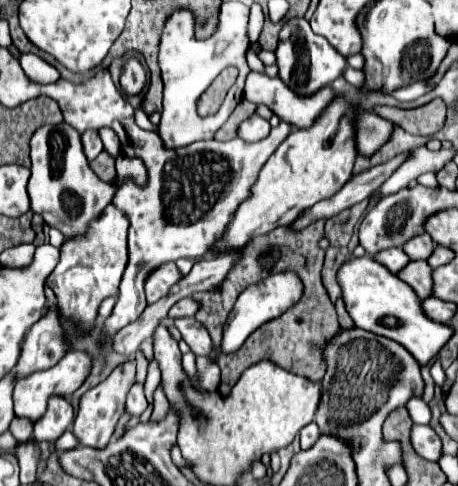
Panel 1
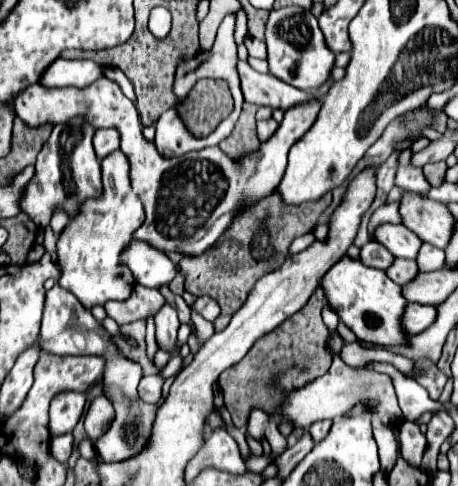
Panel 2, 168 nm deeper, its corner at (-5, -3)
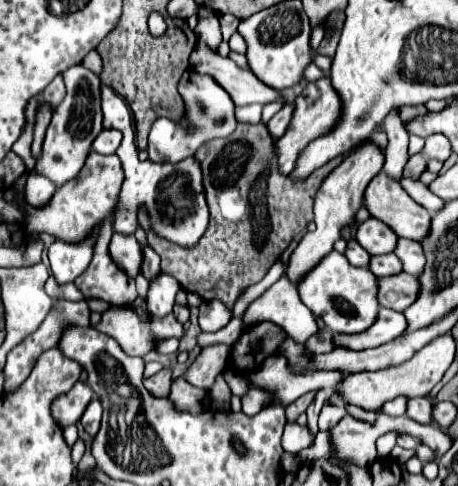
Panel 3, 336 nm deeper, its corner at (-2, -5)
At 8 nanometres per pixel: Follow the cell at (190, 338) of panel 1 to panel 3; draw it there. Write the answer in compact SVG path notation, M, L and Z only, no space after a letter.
M144 245L142 253L144 253L144 257L142 257L142 273L144 273L144 277L148 281L152 281L160 271L160 257L150 245Z

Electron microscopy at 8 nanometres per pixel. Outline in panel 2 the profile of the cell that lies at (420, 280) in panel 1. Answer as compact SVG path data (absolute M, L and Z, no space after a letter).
M395 259L393 265L387 269L387 275L397 283L397 285L405 285L409 281L413 281L413 277L417 277L419 269L417 263L411 259Z

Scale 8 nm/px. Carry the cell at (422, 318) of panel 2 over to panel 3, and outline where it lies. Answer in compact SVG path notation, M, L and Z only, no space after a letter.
M380 307L378 319L374 321L372 327L368 327L366 331L358 333L358 335L332 333L332 343L334 343L334 347L362 351L362 349L370 349L370 347L378 347L378 345L394 341L396 337L400 337L404 333L404 329L406 329L406 319L402 313Z

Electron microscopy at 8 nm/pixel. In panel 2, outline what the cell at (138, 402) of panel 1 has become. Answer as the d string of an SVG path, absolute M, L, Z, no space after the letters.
M149 375L143 377L139 383L139 397L145 403L159 403L161 401L161 387L163 387L163 377L161 375Z

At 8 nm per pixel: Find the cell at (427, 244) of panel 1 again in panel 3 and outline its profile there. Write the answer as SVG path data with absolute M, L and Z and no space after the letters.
M370 217L356 229L356 241L370 253L370 255L382 255L392 253L396 247L398 235L386 223L378 223L378 219Z

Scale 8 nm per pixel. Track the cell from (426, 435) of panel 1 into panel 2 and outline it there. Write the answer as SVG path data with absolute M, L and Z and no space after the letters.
M403 421L401 427L399 427L399 440L403 457L409 463L413 463L413 466L419 467L421 459L423 459L423 453L427 449L427 439L421 433L419 425L411 423L411 421Z

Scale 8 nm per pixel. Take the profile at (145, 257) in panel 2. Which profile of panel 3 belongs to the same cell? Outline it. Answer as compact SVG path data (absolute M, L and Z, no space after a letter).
M114 231L108 251L110 251L112 261L122 271L126 271L130 277L138 275L140 261L142 261L142 249L140 249L140 243L134 239L134 235L122 235Z

